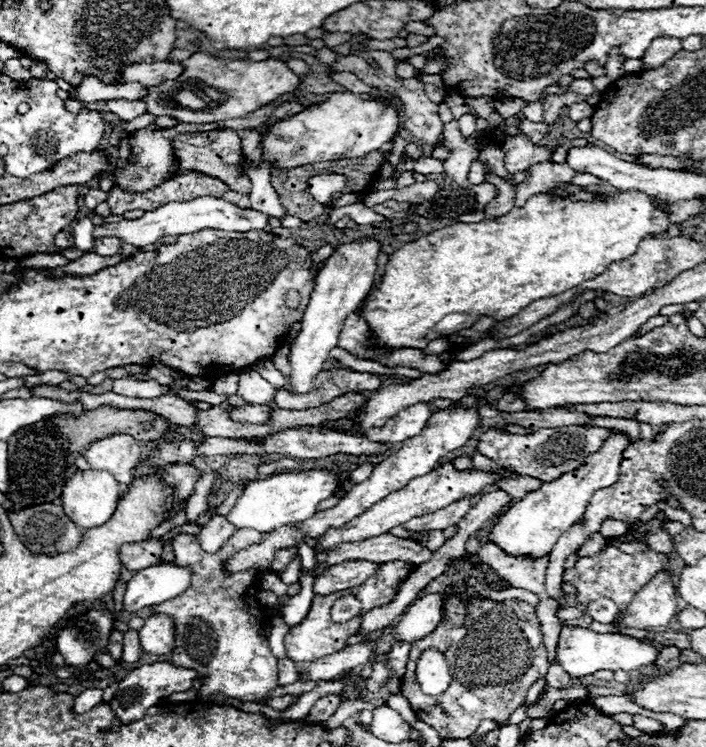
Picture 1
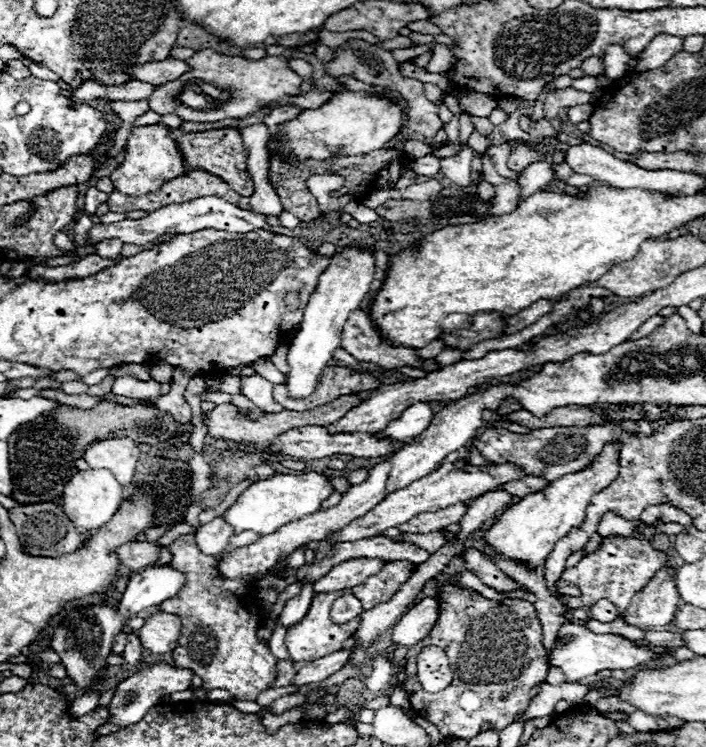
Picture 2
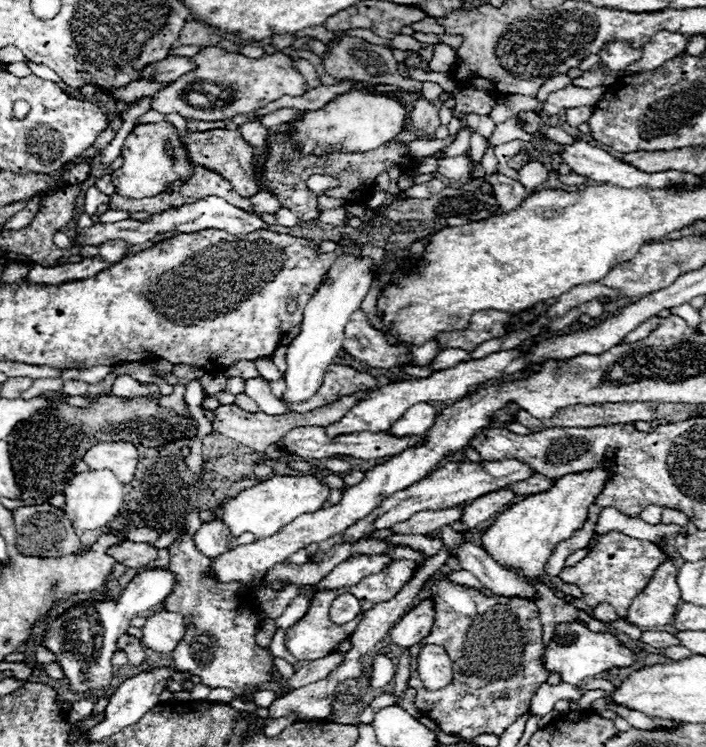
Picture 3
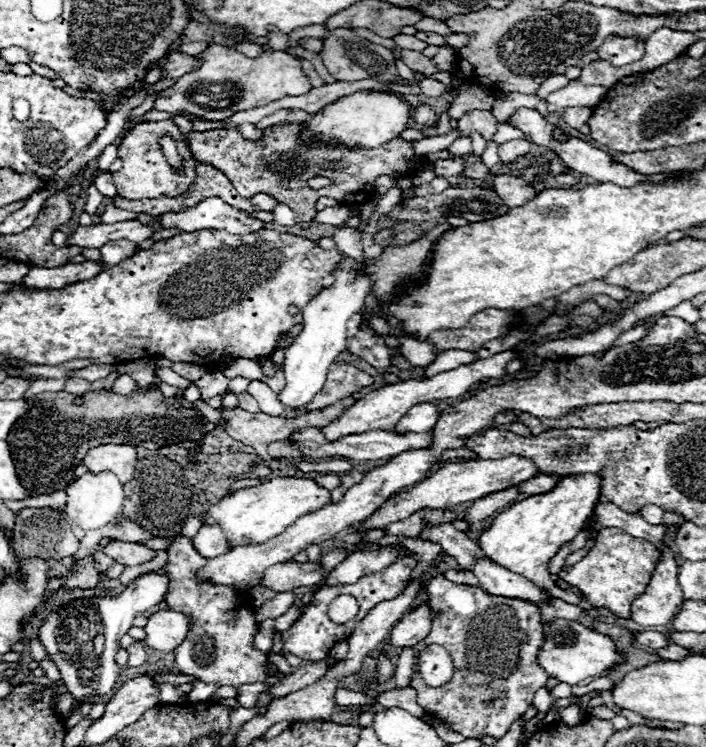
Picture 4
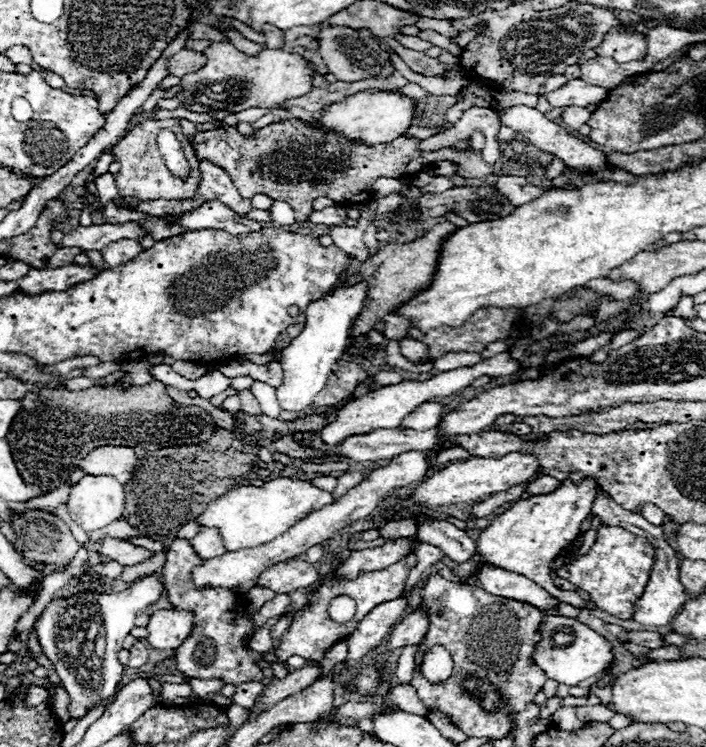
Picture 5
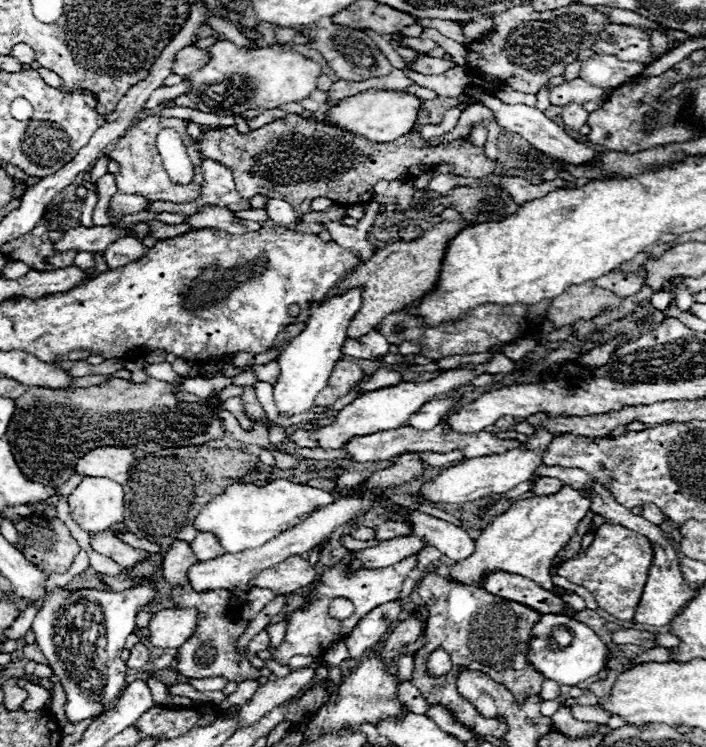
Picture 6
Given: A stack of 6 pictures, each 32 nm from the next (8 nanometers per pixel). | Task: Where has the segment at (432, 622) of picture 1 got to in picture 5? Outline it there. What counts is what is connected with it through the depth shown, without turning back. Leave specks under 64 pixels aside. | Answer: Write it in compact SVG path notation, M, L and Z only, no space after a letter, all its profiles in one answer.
M424 606L414 610L412 614L402 618L394 626L394 630L390 632L390 638L388 638L388 648L396 650L396 648L402 648L402 646L410 646L410 644L422 642L424 636L428 634L428 624L430 624L428 610Z

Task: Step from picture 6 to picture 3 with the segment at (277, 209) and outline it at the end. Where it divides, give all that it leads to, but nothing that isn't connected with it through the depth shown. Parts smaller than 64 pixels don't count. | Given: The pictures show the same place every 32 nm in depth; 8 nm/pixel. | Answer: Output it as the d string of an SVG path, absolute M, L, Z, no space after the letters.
M282 208L280 212L276 212L276 220L280 226L286 226L286 228L292 228L298 224L298 218L292 212L288 212L288 208Z

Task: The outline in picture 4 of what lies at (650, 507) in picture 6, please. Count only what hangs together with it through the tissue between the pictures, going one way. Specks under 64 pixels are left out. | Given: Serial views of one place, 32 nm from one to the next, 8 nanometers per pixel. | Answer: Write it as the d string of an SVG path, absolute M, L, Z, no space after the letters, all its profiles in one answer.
M644 506L640 510L640 516L650 524L662 524L662 514L664 514L664 510L660 510L658 506Z

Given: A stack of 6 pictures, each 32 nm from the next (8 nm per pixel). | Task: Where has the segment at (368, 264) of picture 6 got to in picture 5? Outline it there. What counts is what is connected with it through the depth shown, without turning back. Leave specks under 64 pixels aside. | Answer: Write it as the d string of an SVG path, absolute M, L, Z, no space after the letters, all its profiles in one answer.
M444 222L444 224L436 224L424 238L418 238L410 244L388 244L384 248L380 248L380 252L372 258L368 258L366 262L356 262L354 266L358 266L354 270L354 274L350 276L348 282L358 282L358 280L368 280L368 296L366 296L366 304L360 312L360 318L354 326L356 334L368 332L370 326L374 326L376 320L382 320L386 314L392 312L394 306L400 306L404 300L412 298L418 290L426 288L432 280L434 268L436 268L436 258L438 258L438 250L442 240L454 232L458 226Z

